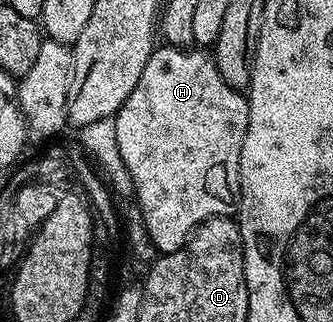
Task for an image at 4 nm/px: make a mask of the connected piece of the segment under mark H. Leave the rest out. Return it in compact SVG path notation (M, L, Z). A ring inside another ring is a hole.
M160 44L151 50L149 63L133 87L133 95L125 99L114 119L117 148L132 177L133 201L143 217L145 231L160 254L180 249L195 228L214 217L230 217L239 204L239 172L241 147L249 127L249 100L240 90L229 87L217 71L210 52L199 47L178 49Z

